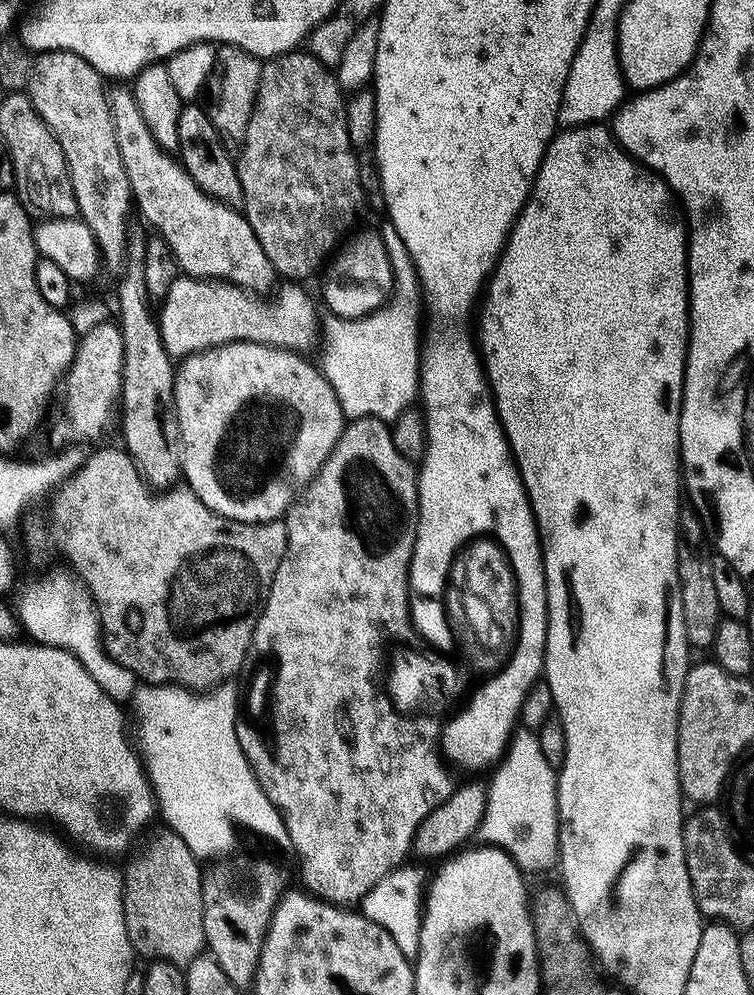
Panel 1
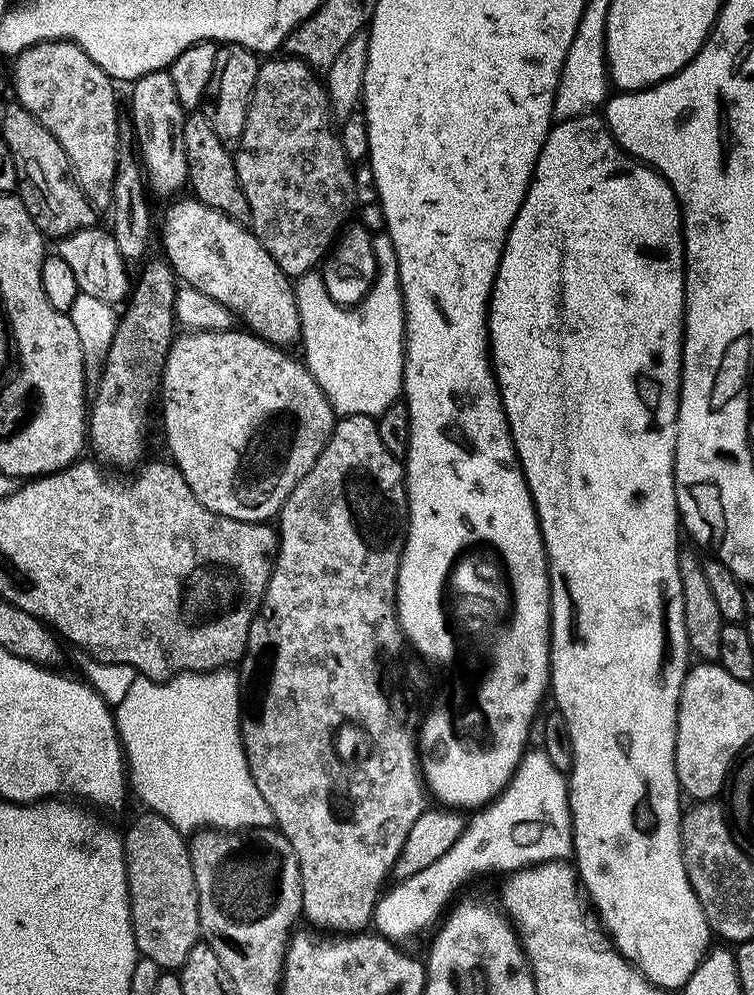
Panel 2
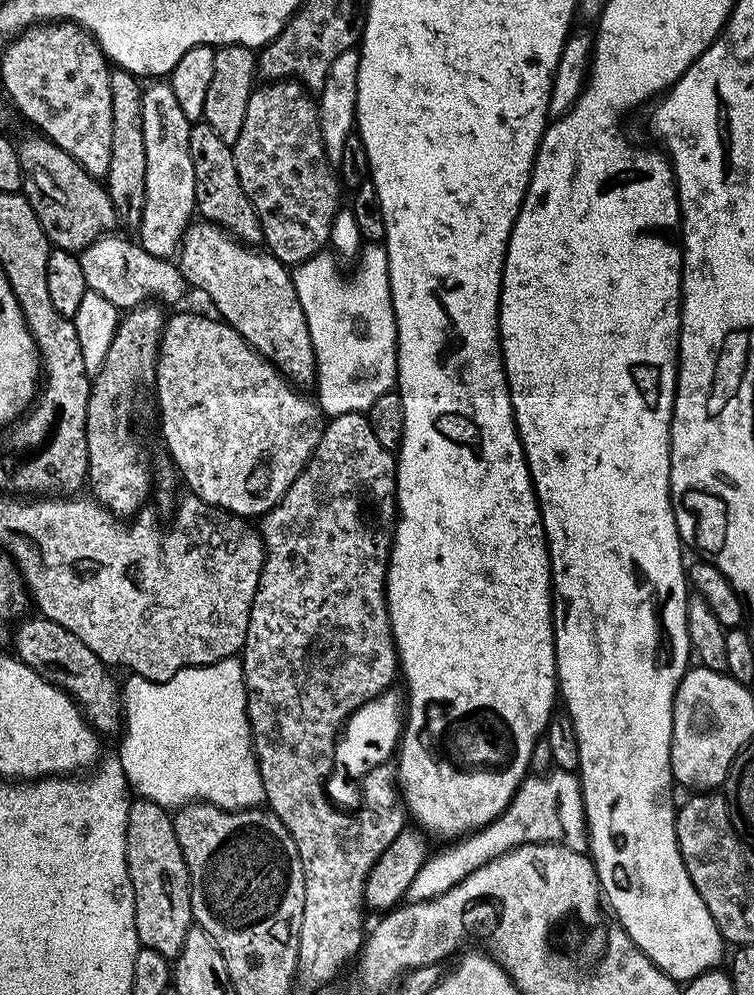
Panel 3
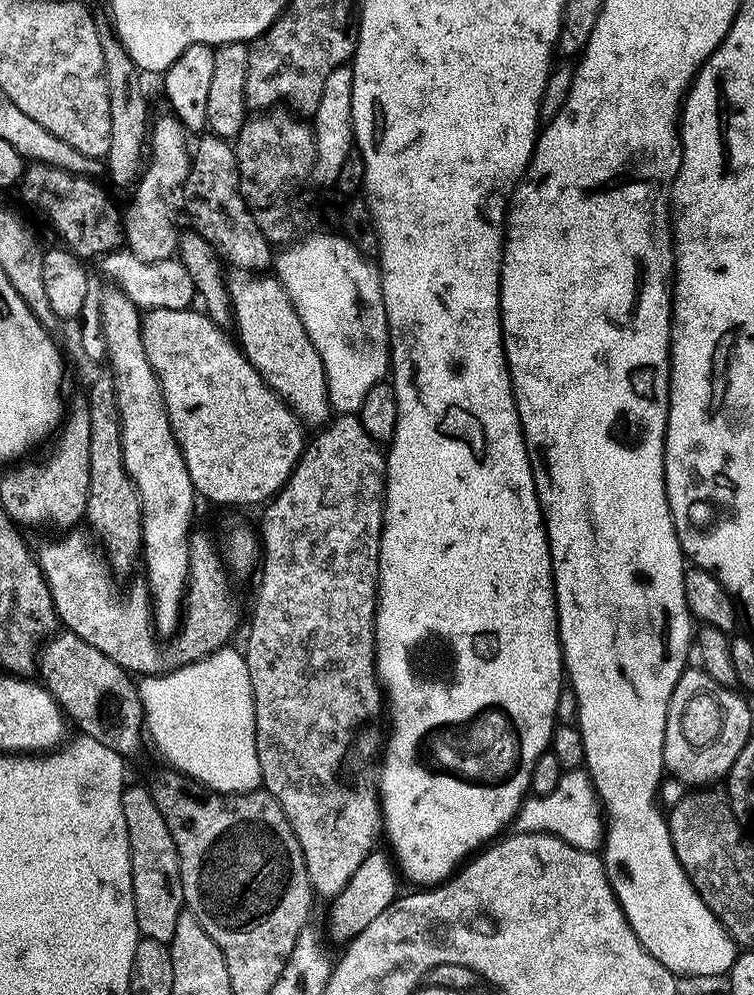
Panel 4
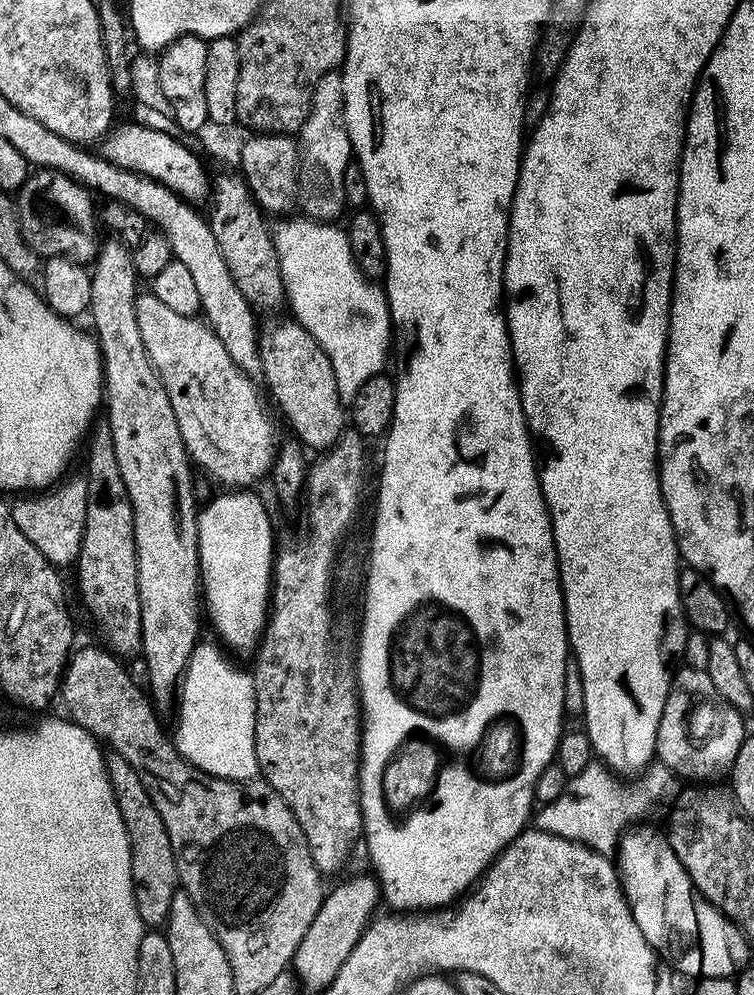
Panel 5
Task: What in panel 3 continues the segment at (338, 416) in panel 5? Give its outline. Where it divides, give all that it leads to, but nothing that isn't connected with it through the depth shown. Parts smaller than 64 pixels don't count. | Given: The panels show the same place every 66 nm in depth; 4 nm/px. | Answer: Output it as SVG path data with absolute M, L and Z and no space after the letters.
M193 222L189 224L184 240L180 243L180 251L178 253L178 267L184 279L188 281L193 289L201 288L206 295L212 299L212 304L217 308L219 319L223 320L234 330L238 330L238 334L242 334L242 338L248 345L254 349L260 356L264 356L276 368L276 371L284 375L294 386L304 386L300 384L315 385L316 382L316 359L314 358L314 342L310 342L310 330L306 326L306 314L302 314L302 302L298 302L298 290L294 290L294 282L292 281L292 273L286 265L278 258L274 258L271 252L261 250L256 246L243 244L241 240L231 236L225 228L219 228L217 224L207 222Z

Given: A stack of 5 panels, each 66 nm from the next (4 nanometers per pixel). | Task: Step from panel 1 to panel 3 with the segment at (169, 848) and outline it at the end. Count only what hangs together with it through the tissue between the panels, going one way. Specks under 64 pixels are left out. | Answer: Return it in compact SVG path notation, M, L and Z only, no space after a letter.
M139 798L129 803L126 862L134 886L134 922L141 948L156 950L167 958L179 956L186 934L194 927L190 902L192 887L169 809Z

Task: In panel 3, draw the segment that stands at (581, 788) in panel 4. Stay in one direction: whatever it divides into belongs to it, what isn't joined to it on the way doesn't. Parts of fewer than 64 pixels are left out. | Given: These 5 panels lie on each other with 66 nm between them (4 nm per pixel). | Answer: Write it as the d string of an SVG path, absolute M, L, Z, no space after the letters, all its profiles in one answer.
M552 770L547 774L529 774L497 820L453 843L456 844L453 848L425 860L414 882L410 882L407 899L412 902L431 900L437 893L458 886L458 882L478 870L478 866L523 844L559 844L561 841L576 852L584 852L588 847L588 821L584 819L584 799L580 797L577 773Z

